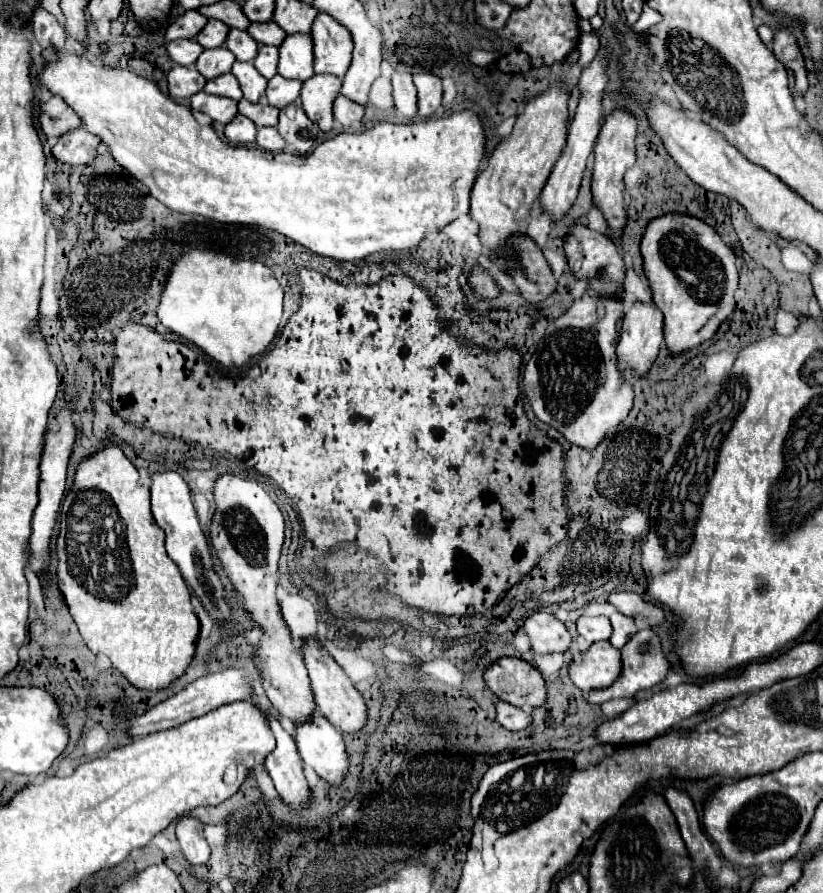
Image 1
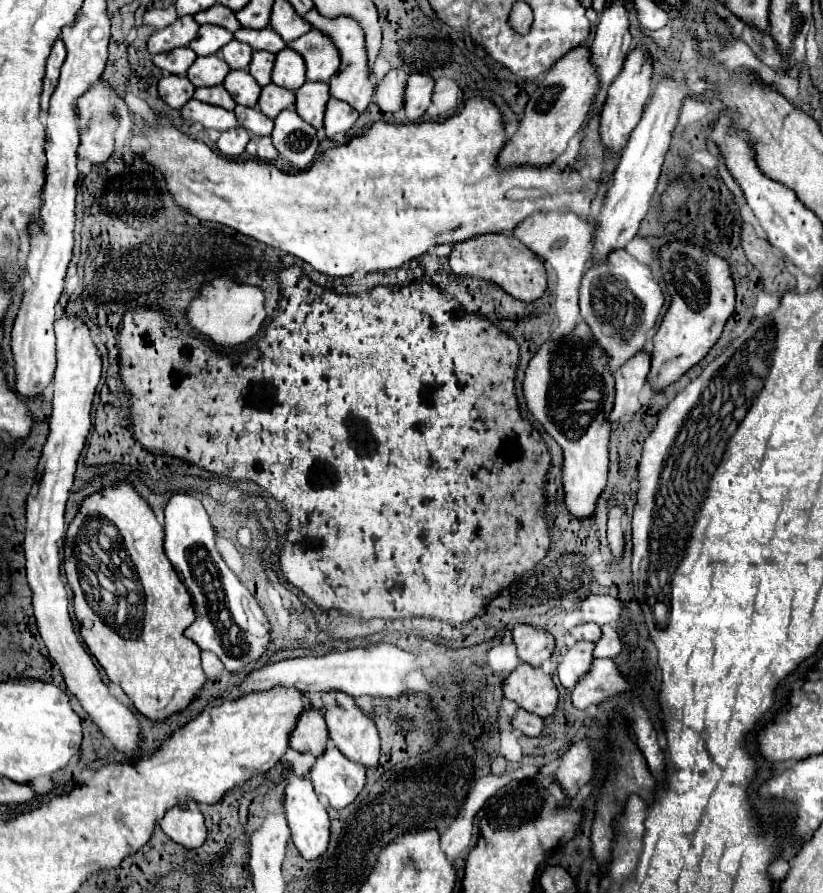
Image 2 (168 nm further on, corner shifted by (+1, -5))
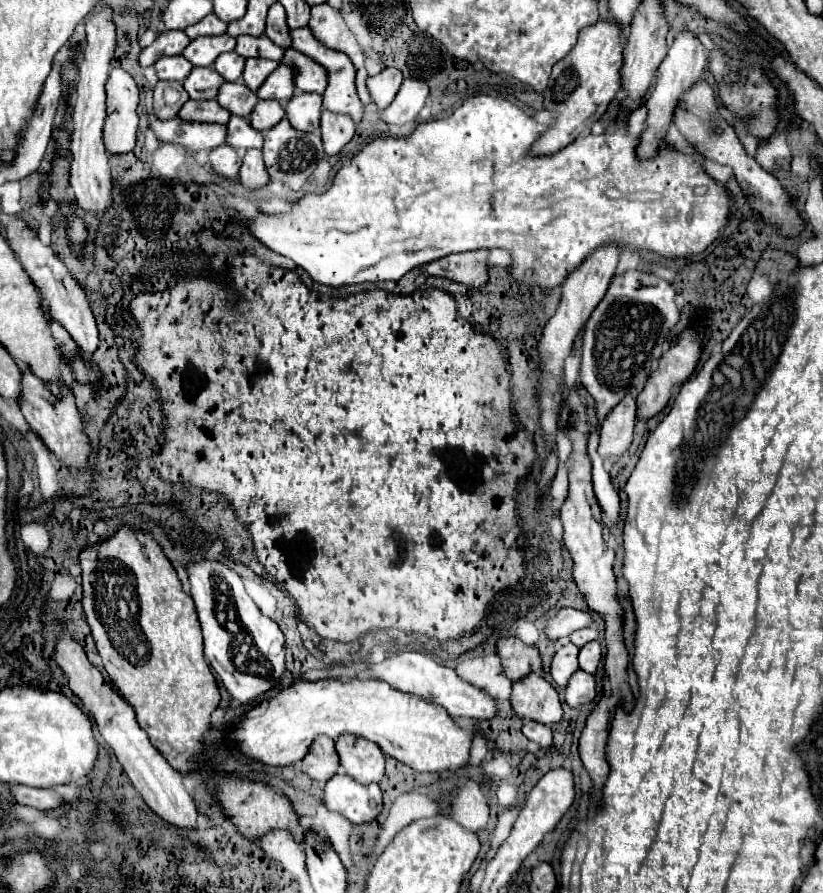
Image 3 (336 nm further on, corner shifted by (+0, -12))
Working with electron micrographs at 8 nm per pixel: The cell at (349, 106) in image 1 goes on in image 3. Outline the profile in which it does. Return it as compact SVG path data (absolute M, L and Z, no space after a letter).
M321 113L321 137L327 155L337 155L355 135L355 121L341 113Z

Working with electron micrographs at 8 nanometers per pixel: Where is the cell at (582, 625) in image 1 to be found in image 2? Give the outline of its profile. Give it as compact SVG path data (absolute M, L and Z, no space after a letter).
M580 624L580 626L574 626L570 630L570 634L576 638L576 640L586 640L586 642L598 642L600 634L602 634L602 628L598 624Z

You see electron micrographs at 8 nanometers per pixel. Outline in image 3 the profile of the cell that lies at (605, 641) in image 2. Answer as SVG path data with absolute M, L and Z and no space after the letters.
M591 641L589 645L581 647L581 653L579 653L579 667L585 671L585 673L595 673L599 663L601 663L601 657L603 657L603 647L599 641Z

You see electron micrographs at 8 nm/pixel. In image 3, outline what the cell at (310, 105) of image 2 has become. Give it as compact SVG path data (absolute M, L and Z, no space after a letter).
M297 93L285 105L289 123L299 131L319 131L321 109L321 95L317 93Z

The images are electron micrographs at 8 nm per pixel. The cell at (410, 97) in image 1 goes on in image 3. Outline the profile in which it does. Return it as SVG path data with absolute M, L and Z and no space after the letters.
M387 67L381 73L367 77L367 91L373 97L379 111L383 111L393 101L393 97L401 87L401 81L403 81L403 75L395 67Z

